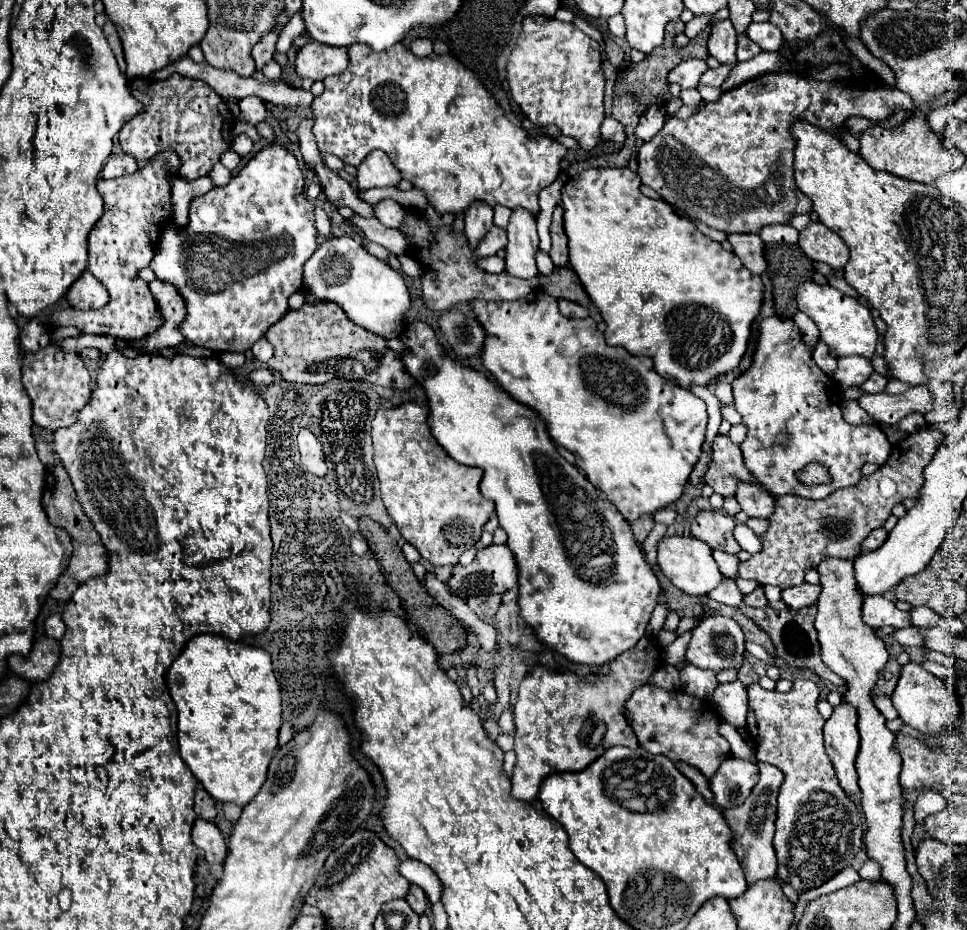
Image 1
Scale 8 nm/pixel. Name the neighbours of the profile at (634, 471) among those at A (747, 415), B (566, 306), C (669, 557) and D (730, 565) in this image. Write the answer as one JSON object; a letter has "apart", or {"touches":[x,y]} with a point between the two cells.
{"A":"apart","B":{"touches":[566,315]},"C":"apart","D":"apart"}

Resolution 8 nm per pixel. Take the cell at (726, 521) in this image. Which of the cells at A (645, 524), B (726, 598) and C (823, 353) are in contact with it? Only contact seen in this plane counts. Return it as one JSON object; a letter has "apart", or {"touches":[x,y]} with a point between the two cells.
{"A":"apart","B":"apart","C":"apart"}

